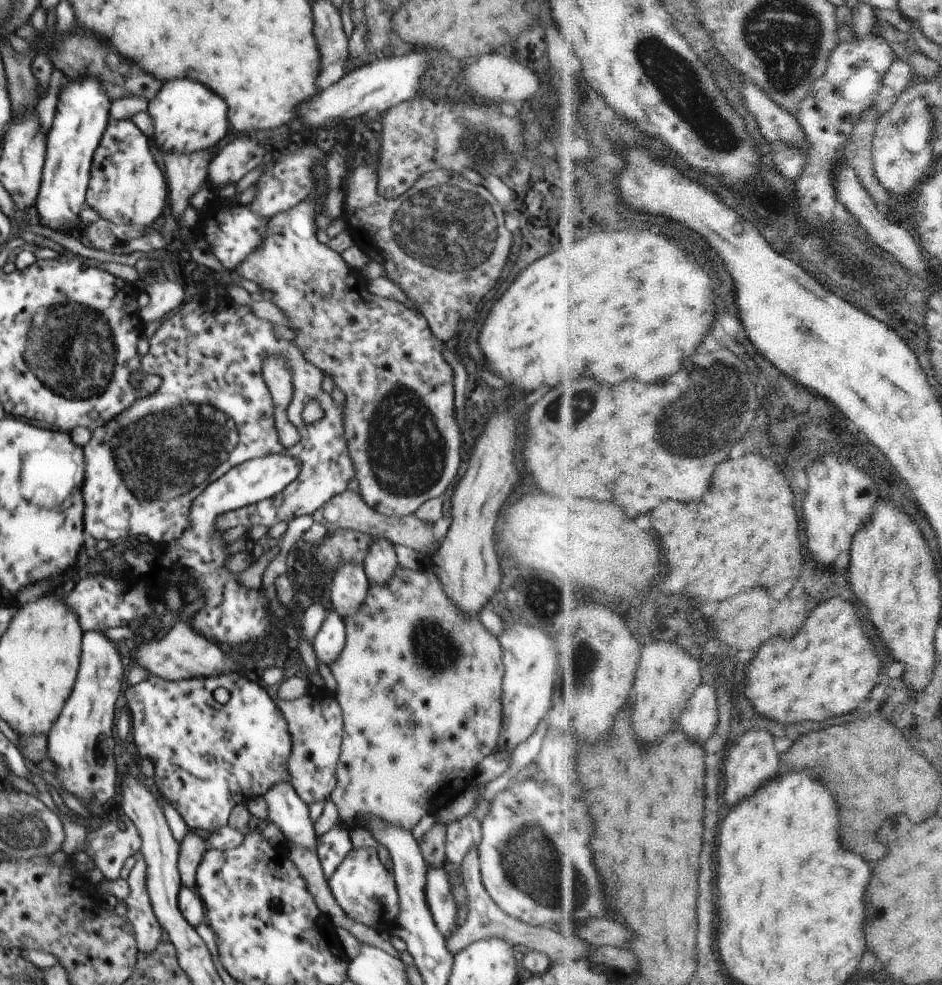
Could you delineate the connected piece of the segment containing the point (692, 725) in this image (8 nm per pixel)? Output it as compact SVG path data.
M704 684L698 688L694 699L690 700L690 705L681 719L682 728L690 736L690 740L696 740L698 744L706 746L706 742L716 734L720 714L717 687Z

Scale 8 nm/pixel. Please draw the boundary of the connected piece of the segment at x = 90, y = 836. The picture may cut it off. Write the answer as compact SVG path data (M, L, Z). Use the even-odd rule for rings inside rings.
M125 815L113 818L106 824L97 824L88 829L84 851L110 884L110 880L120 877L124 860L140 853L140 832Z

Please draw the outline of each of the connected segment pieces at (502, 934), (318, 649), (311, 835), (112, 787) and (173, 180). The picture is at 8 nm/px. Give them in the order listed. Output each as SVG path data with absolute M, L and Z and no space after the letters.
M470 848L462 865L460 866L460 876L462 882L464 882L464 888L466 888L468 914L466 914L466 920L464 924L456 929L454 934L450 934L446 940L446 948L452 952L452 955L458 954L460 950L464 950L466 946L470 946L472 942L478 940L484 940L484 938L504 938L506 942L510 942L514 947L518 945L526 946L529 951L538 951L546 956L550 956L552 960L554 958L584 958L590 954L590 944L582 938L578 938L574 932L572 934L566 934L562 930L556 932L550 930L550 927L544 926L530 926L530 924L524 924L521 920L508 916L506 912L502 912L494 902L492 898L488 896L486 888L482 886L482 878L480 876L479 856L477 848Z
M332 610L326 616L326 620L322 622L320 630L314 636L312 649L316 654L316 659L324 662L328 666L338 660L342 648L346 643L346 628L343 618L338 612Z
M291 783L274 784L263 798L268 804L267 818L282 830L286 836L285 842L314 852L318 846L318 837L310 820L309 808L300 800Z
M88 630L82 634L82 646L80 656L80 666L78 666L78 674L76 674L76 684L60 712L60 716L56 718L56 722L52 724L50 732L47 735L48 742L48 758L56 764L56 777L62 784L62 788L72 794L81 802L98 802L105 804L116 794L116 780L118 778L116 764L114 764L114 718L116 718L116 700L122 692L122 684L124 684L124 666L120 660L120 654L116 650L116 644L112 642L100 630Z
M214 146L208 150L192 152L190 155L159 151L166 168L168 203L177 222L186 212L186 208L191 206L190 198L205 186L208 166L215 153L218 152L218 148Z

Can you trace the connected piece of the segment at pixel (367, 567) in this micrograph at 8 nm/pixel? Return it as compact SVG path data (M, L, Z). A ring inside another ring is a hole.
M374 536L363 566L369 584L378 584L378 586L388 584L398 566L392 542L386 538Z

